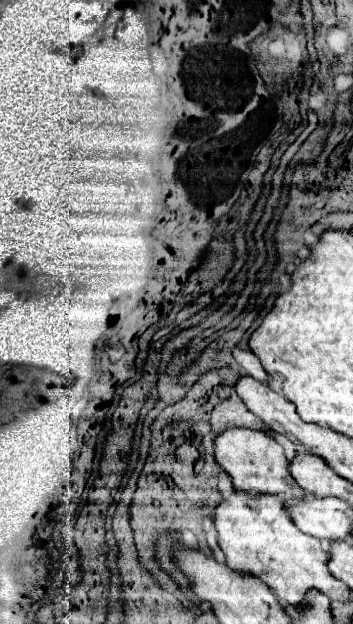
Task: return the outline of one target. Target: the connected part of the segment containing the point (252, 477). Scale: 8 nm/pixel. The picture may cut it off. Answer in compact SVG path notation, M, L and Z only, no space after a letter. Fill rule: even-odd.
M228 428L216 438L216 460L226 474L230 474L236 488L258 498L262 494L284 494L290 498L304 498L306 492L300 490L296 480L290 476L288 460L284 448L268 434L246 430L246 428Z

